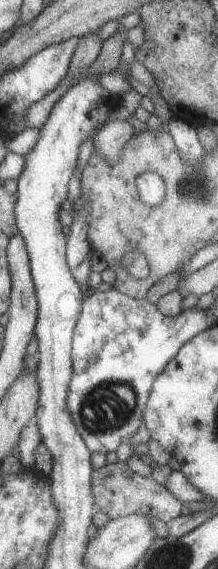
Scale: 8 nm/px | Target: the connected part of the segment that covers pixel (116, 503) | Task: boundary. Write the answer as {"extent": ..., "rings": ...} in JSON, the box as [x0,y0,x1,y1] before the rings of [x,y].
{"extent":[92,461,182,523],"rings":[[[126,461],[107,463],[92,472],[92,491],[95,507],[110,519],[118,519],[133,513],[141,513],[149,518],[157,518],[168,523],[181,514],[182,502],[177,500],[166,486],[151,477],[142,477],[128,467]]]}

